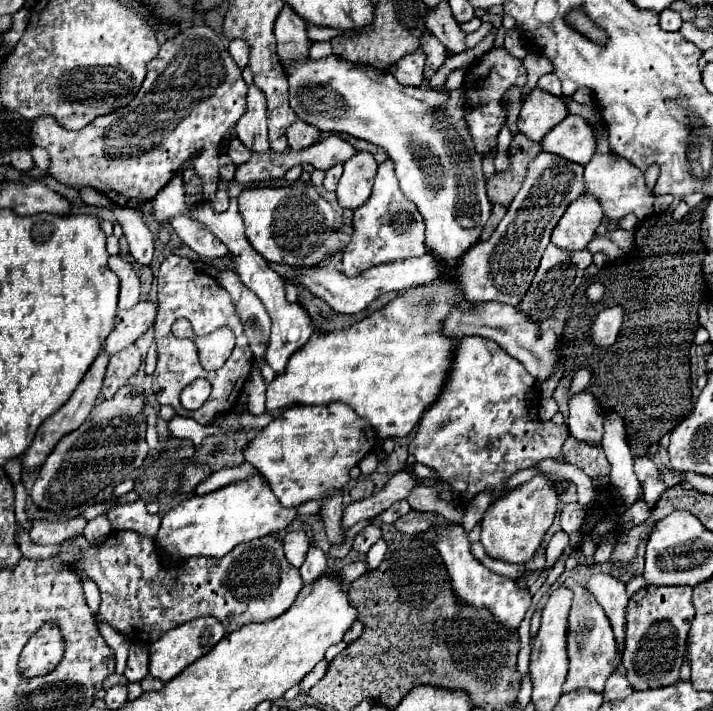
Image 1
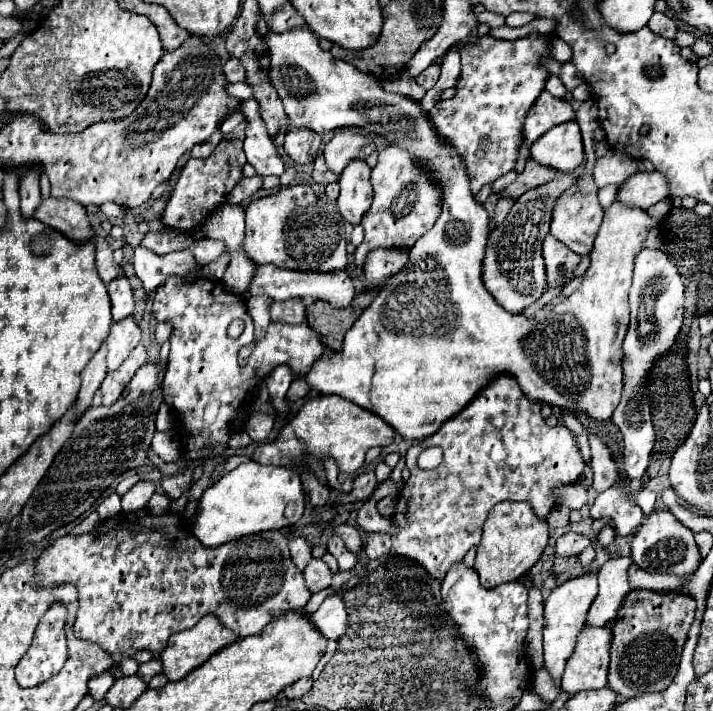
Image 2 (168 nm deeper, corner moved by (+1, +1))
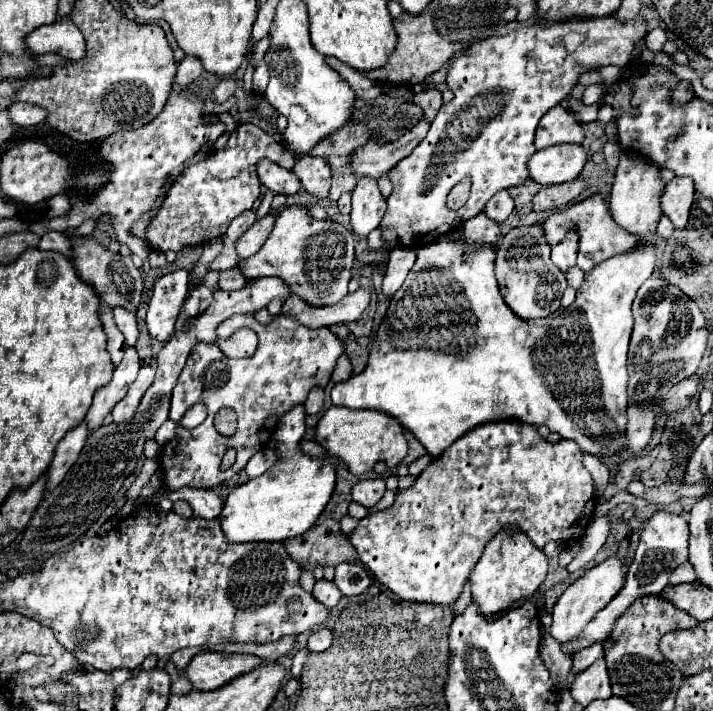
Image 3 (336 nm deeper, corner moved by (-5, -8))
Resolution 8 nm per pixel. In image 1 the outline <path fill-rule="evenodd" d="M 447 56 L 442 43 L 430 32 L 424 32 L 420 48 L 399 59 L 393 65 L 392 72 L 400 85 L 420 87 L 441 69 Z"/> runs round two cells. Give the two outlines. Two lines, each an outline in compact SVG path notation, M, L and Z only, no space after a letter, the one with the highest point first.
M424 32L424 35L421 36L420 48L423 49L426 55L423 76L425 82L428 82L441 69L448 54L445 47L442 46L442 43L434 35L431 35L430 32Z
M422 48L413 53L406 54L393 65L392 72L400 85L420 87L424 85L423 71L425 69L426 55Z

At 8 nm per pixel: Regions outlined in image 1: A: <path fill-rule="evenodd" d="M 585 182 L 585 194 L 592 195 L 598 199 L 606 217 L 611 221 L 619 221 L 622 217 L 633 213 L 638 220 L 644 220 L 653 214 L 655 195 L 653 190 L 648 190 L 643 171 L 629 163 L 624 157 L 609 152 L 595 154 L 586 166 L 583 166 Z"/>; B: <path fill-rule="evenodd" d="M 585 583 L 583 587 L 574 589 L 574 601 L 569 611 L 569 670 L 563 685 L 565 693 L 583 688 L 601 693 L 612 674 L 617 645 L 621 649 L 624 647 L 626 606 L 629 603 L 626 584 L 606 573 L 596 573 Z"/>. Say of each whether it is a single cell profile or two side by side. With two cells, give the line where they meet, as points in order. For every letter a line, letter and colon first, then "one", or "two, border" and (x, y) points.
A: one
B: two, border (584, 585), (603, 610), (613, 632), (614, 640), (618, 644)

